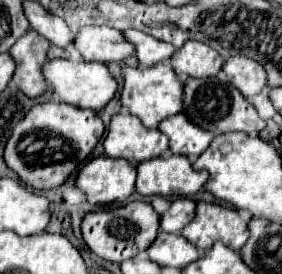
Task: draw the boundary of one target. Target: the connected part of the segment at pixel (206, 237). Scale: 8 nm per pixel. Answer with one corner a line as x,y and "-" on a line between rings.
197,203
197,217
185,231
181,231
199,251
207,251
215,241
225,243
229,249
239,251
247,237
247,221
243,221
235,209
221,207
217,203

